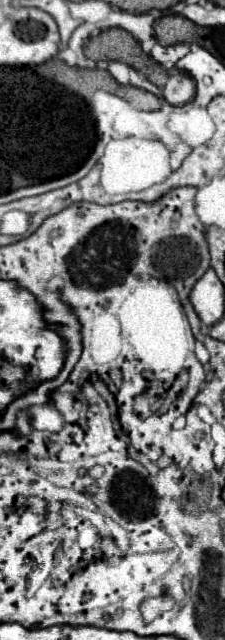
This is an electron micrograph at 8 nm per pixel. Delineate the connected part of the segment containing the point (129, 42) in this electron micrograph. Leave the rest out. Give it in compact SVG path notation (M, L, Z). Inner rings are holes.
M111 28L91 38L85 46L85 54L95 62L119 60L123 64L129 64L131 68L143 72L157 86L163 86L163 82L167 80L167 72L149 54L141 50L139 42L129 32L121 28Z

